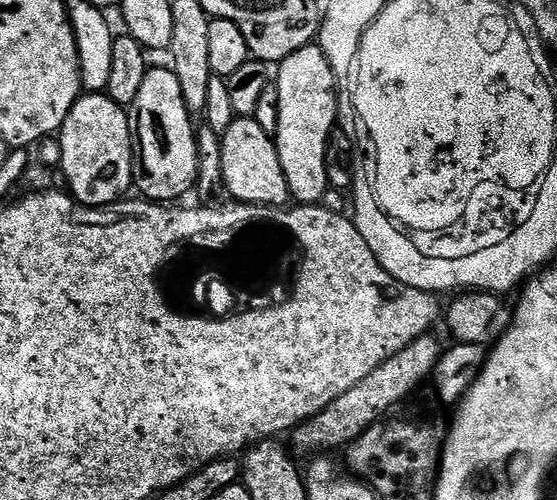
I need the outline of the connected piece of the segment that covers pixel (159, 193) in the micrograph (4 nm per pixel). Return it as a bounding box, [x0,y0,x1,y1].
[127,66,197,205]

